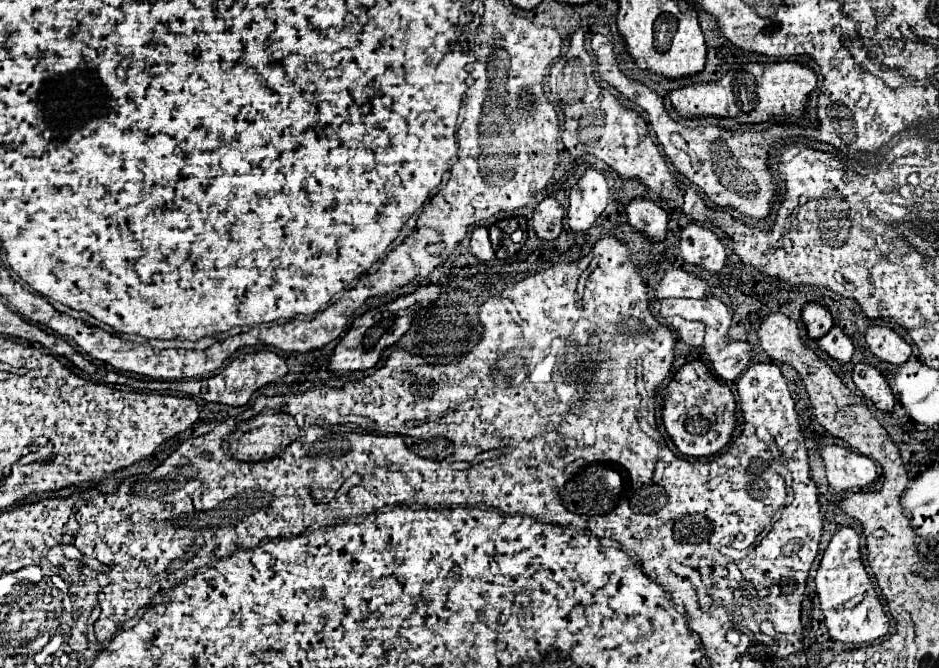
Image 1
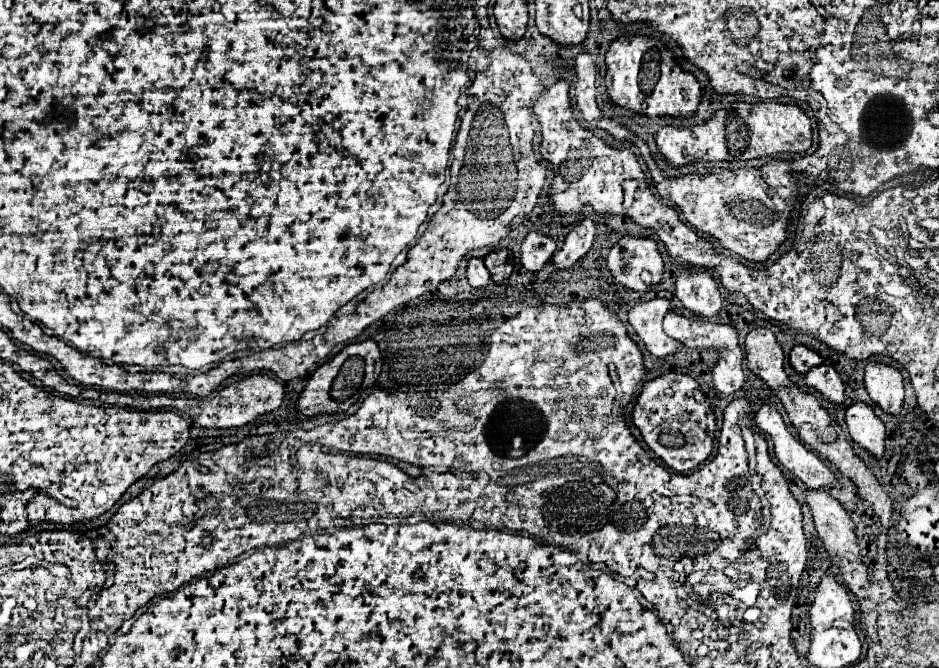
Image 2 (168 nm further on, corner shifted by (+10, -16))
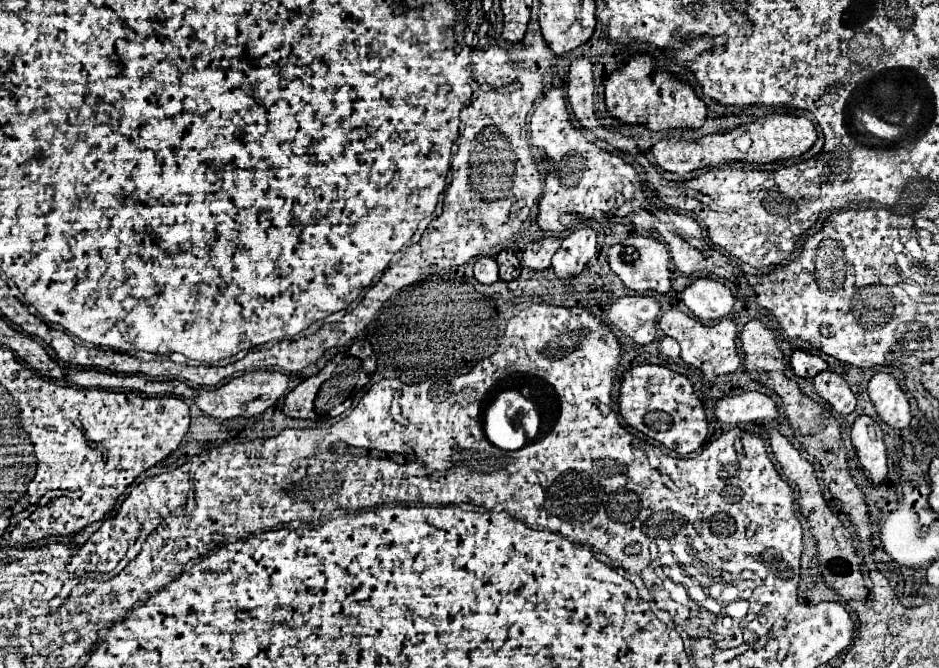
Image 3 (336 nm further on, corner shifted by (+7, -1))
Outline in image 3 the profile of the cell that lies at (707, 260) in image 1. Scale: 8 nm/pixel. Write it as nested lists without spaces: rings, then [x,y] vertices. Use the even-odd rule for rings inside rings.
[[[696,279],[690,287],[684,289],[682,301],[700,321],[726,317],[734,307],[730,289],[714,279]]]

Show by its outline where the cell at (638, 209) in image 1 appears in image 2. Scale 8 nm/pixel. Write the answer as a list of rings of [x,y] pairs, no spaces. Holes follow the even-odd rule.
[[[623,236],[607,256],[607,268],[619,284],[635,292],[651,290],[661,282],[663,258],[649,236]]]

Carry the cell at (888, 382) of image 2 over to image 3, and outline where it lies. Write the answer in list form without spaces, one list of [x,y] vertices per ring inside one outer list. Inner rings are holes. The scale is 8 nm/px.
[[[876,373],[866,389],[876,407],[876,415],[886,425],[894,429],[906,429],[910,425],[910,405],[894,375]]]

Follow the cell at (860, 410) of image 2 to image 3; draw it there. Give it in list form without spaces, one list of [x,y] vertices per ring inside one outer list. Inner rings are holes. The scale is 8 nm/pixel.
[[[866,415],[858,417],[852,425],[852,445],[856,453],[856,465],[866,475],[866,479],[874,487],[884,483],[888,467],[882,429],[878,427],[878,423]]]

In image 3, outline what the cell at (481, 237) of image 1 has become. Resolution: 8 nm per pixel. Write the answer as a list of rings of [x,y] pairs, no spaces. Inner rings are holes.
[[[480,257],[474,263],[474,277],[484,283],[484,285],[492,285],[498,281],[498,265],[494,259],[490,257]]]

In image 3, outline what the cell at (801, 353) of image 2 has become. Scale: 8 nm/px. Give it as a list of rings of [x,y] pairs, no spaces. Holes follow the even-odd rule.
[[[800,349],[794,351],[794,355],[790,359],[790,367],[792,367],[794,375],[806,377],[806,379],[812,379],[818,373],[822,373],[822,371],[828,369],[828,365],[818,355],[812,355],[812,353],[800,351]]]

